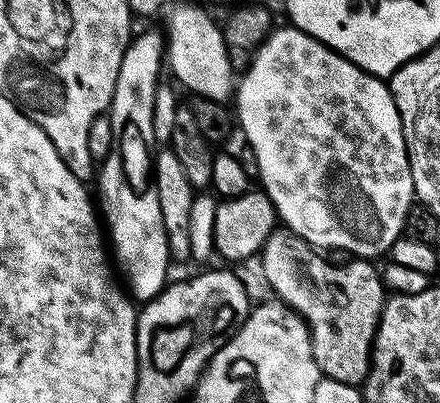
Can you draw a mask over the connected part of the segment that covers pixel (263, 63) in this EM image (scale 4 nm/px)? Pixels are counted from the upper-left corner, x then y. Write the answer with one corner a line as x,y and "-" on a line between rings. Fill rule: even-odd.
290,24
284,26
284,30
279,30
279,28
272,29
271,33
267,35
267,39
259,45
259,49
255,51
253,57
250,59
249,65
251,65
251,67
249,67
244,74
242,71
241,77
237,82
237,97
234,99
234,102
236,101
235,106
233,105
233,114
237,119
238,129
245,132
247,145
251,146
253,155
257,158
257,168
259,169
259,175
257,177
258,185
261,187
263,193
269,196
271,203
275,205
275,213
278,221
282,223
286,229
293,231
297,236
301,236
308,246
312,248
322,248
324,251
344,250
344,252
347,253
344,255
354,256
356,258
365,258
368,260
378,259
378,254
386,255
388,251
390,251
392,244
404,233
403,225
407,222
407,213
411,210
411,202
414,203
416,201
415,185
413,184
413,176
411,175
411,169
409,168
409,156
407,155
409,136
403,131
403,121
399,115
394,96
391,94
391,89
384,79
376,78
375,75
365,72
361,67
354,66
347,58
343,58
335,50
331,50
328,46
324,46
322,42
319,42
313,36
309,36
304,30
297,30

